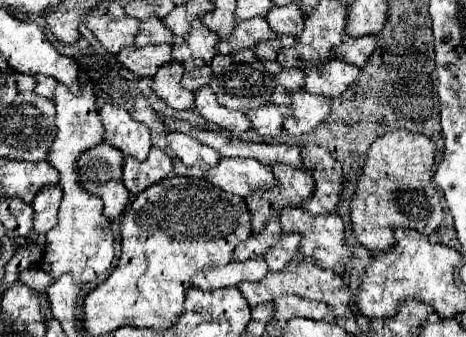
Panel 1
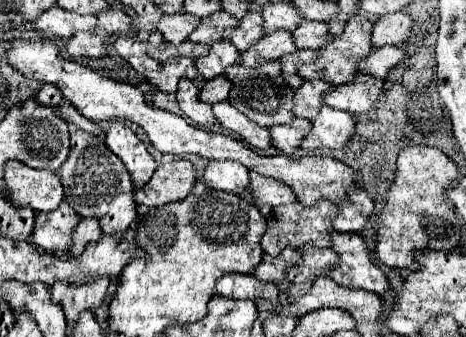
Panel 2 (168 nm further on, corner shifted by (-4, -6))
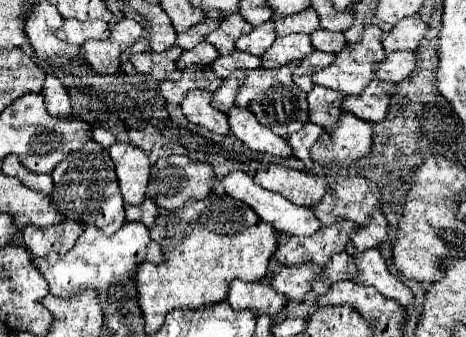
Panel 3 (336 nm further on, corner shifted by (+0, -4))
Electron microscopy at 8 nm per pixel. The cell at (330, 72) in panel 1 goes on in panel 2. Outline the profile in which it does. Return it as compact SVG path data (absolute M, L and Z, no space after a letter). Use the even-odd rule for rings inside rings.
M357 73L351 83L345 83L341 87L331 85L331 89L323 97L323 103L357 115L373 107L373 103L381 93L381 87L383 87L383 79Z

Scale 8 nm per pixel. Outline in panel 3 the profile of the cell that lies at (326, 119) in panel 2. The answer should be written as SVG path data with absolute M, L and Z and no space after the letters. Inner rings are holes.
M343 113L341 121L327 127L321 141L313 147L313 161L319 167L337 169L349 167L353 161L363 159L373 147L373 127L353 113Z

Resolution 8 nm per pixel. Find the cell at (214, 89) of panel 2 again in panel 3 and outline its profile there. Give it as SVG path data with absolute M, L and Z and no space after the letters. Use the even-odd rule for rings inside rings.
M241 71L241 81L237 77L229 77L223 81L223 85L213 93L213 107L217 107L219 111L227 113L233 105L235 105L235 95L237 95L237 89L241 87L245 79L245 73Z

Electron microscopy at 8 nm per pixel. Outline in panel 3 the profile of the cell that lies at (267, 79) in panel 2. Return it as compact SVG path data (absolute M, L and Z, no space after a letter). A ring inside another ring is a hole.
M289 63L289 65L283 65L279 69L251 69L251 71L245 71L247 79L245 79L245 83L239 89L237 99L235 99L237 107L245 107L245 109L253 111L255 117L259 119L259 123L269 127L279 137L293 135L305 123L309 123L307 93L301 91L293 83L293 69L295 67L297 67L297 63Z

